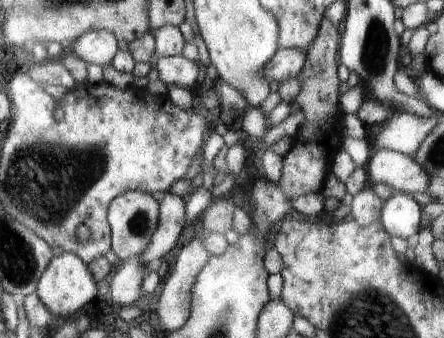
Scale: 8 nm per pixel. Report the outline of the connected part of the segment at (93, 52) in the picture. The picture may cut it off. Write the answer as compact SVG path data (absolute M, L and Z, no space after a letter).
M96 29L90 31L77 40L76 46L72 48L81 59L90 66L110 66L120 52L118 46L119 38L108 29Z

